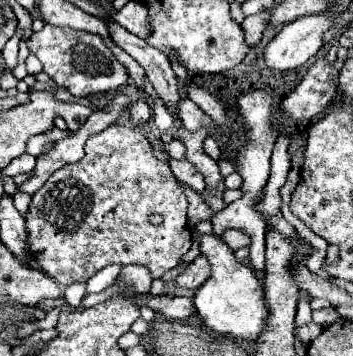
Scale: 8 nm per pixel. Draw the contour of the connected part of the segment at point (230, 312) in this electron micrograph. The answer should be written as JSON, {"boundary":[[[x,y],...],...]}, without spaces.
{"boundary":[[[198,232],[198,242],[200,242],[200,254],[206,256],[206,260],[210,262],[210,278],[202,284],[202,288],[196,290],[194,296],[194,306],[198,310],[198,316],[210,330],[216,330],[220,334],[230,334],[236,340],[256,340],[268,316],[262,282],[254,276],[252,268],[234,260],[234,250],[228,248],[228,244],[224,244],[222,238]]]}

